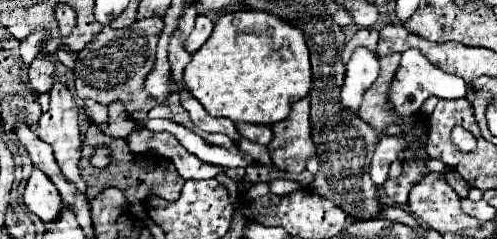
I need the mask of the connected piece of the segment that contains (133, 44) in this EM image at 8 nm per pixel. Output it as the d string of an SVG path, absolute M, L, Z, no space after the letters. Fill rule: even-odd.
M148 17L132 23L122 33L108 33L108 27L104 27L76 57L74 67L74 79L76 79L76 95L82 99L94 99L102 105L108 105L110 101L122 101L122 105L128 107L128 115L134 121L148 121L154 117L164 117L170 121L178 121L184 127L192 127L192 121L188 119L188 113L174 113L172 105L180 105L178 101L178 89L172 85L170 99L166 105L156 103L148 93L144 93L142 83L146 75L154 67L156 57L156 41L162 33L162 19L160 17Z

